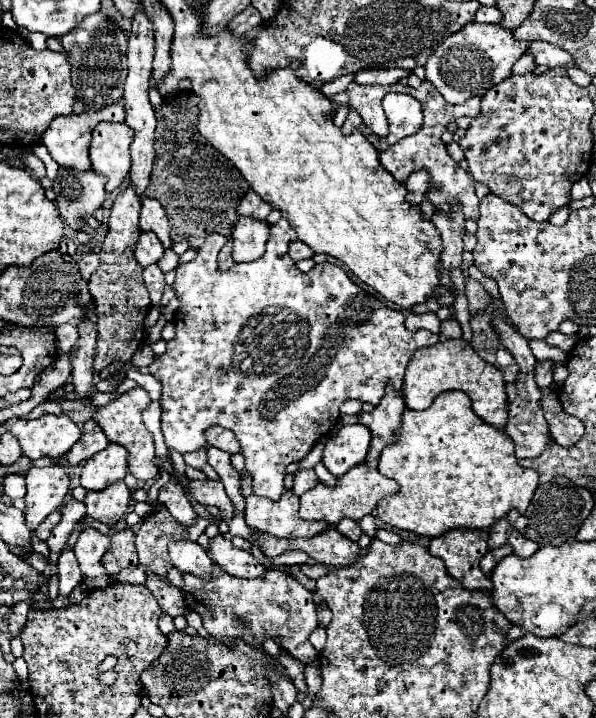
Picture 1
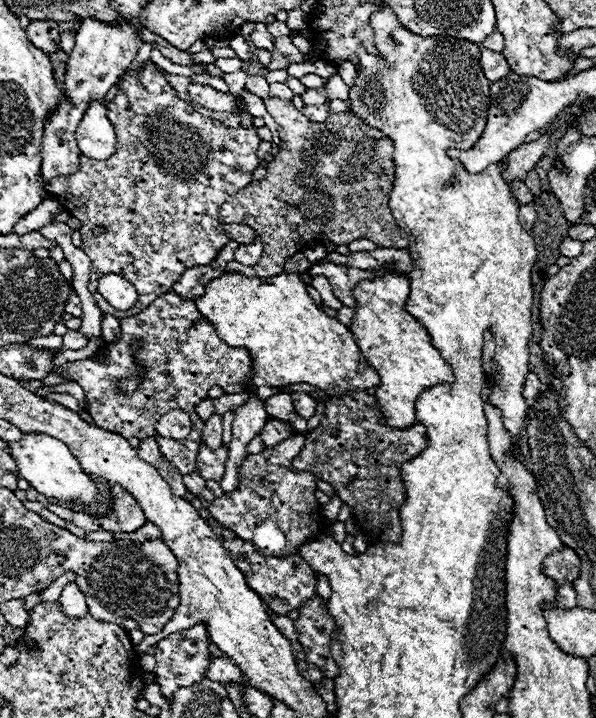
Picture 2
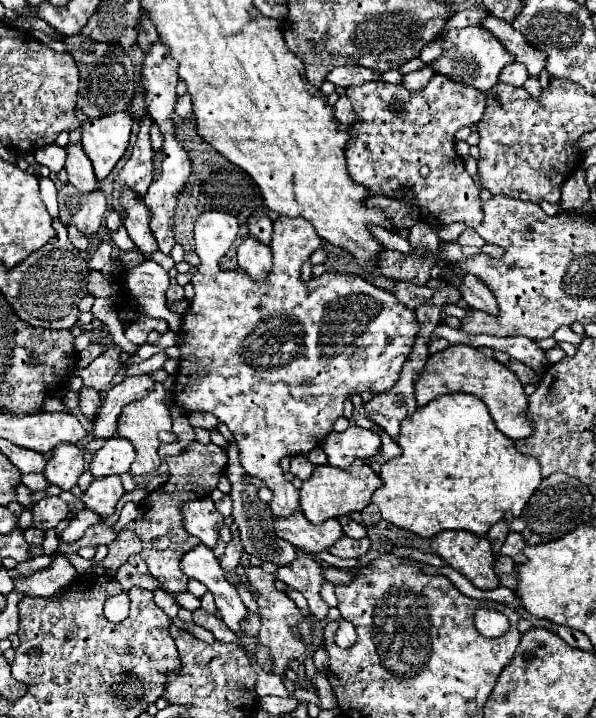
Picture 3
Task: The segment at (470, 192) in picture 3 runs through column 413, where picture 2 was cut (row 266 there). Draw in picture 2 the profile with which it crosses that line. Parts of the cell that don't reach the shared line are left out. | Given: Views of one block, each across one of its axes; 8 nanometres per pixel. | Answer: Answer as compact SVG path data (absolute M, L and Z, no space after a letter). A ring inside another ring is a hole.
M148 60L142 70L134 68L124 74L116 86L118 94L112 100L112 106L108 106L108 120L112 122L118 140L116 154L108 160L92 160L82 154L78 172L50 178L46 186L48 192L58 198L62 208L82 224L82 250L92 260L90 292L96 304L104 314L112 314L122 320L140 314L156 298L168 294L186 268L210 264L218 256L220 248L228 244L228 236L222 232L222 224L218 220L218 208L232 194L252 182L252 172L260 166L256 150L262 140L254 126L228 128L218 120L192 110L190 104L176 96L176 90L168 84L164 72L160 72L152 60ZM96 226L104 226L106 232L96 236L92 232ZM108 272L124 274L134 284L138 292L138 304L134 308L120 312L98 294L96 282Z

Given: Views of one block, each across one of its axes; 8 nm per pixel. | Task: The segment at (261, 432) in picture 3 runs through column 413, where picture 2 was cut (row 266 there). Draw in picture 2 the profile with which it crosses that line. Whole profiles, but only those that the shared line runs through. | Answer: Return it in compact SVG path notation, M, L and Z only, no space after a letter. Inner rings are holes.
M318 262L312 264L308 274L312 278L316 276L326 276L336 298L344 304L354 308L356 300L354 300L354 288L358 282L362 280L374 280L376 272L374 270L360 270L360 268L348 268L342 264L334 264L334 262Z

